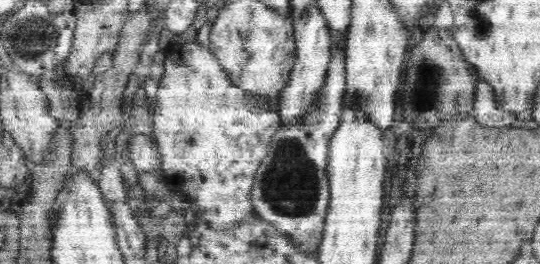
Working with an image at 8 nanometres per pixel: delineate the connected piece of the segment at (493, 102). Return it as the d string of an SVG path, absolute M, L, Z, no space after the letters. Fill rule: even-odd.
M480 77L472 105L475 107L475 117L478 122L486 126L504 126L512 124L518 116L516 114L500 114L501 108L498 106L495 88L485 78Z

